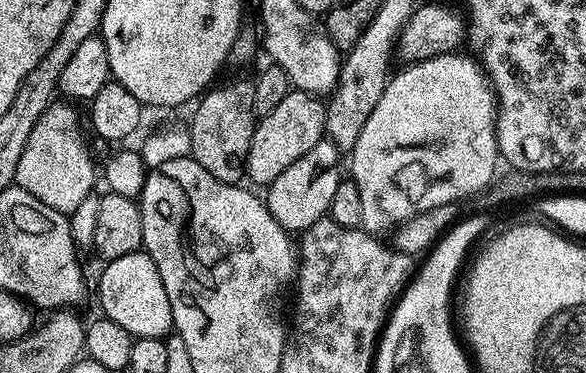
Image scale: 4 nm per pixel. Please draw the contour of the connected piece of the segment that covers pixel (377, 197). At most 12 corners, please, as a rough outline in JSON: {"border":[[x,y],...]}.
{"border":[[455,51],[395,72],[349,176],[381,234],[481,194],[496,98]]}

